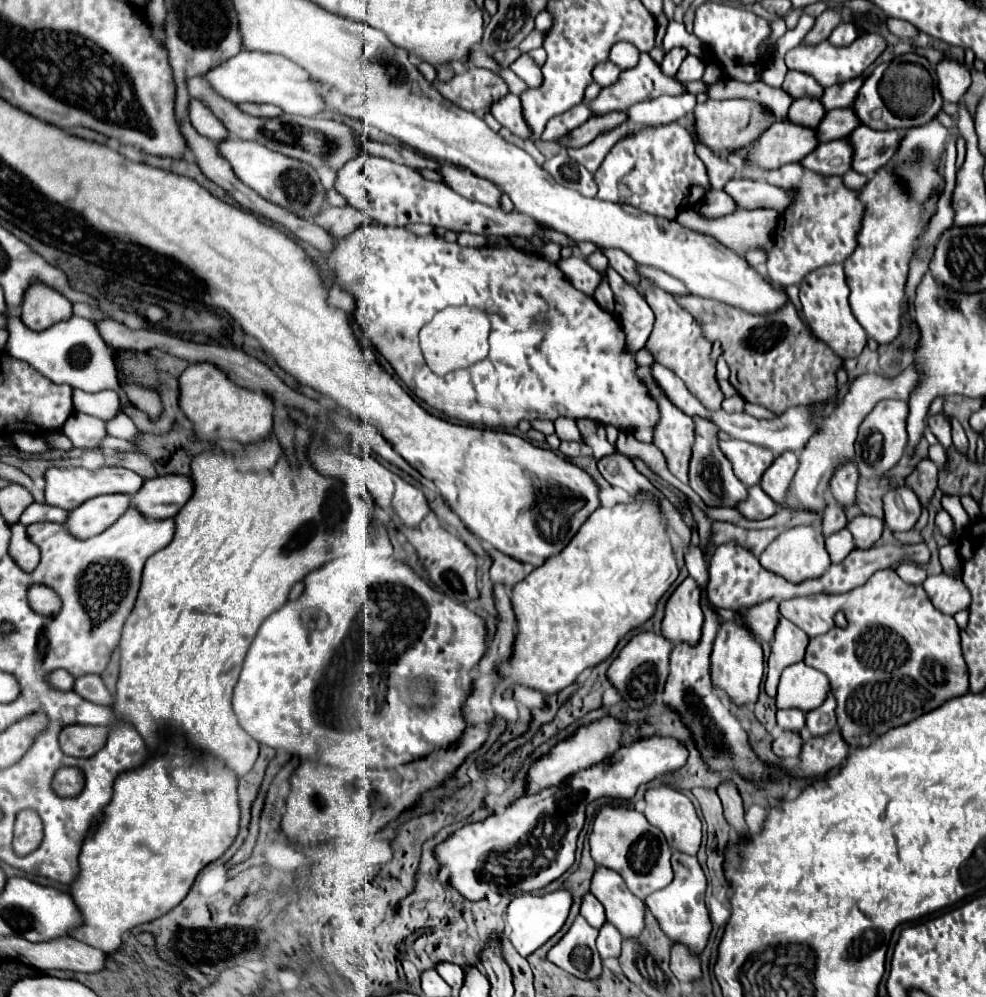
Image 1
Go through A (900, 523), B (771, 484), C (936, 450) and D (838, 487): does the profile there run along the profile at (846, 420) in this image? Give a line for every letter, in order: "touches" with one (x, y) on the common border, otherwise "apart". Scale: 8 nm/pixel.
A: apart
B: touches (795, 471)
C: apart
D: touches (834, 470)

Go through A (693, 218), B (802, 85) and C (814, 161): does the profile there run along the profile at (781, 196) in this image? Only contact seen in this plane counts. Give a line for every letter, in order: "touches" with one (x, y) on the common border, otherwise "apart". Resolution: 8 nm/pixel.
A: touches (760, 208)
B: apart
C: apart

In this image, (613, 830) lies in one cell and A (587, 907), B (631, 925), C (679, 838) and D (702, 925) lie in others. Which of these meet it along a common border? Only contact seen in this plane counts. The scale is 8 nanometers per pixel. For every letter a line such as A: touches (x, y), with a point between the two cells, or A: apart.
A: apart
B: touches (622, 879)
C: touches (660, 831)
D: touches (669, 883)

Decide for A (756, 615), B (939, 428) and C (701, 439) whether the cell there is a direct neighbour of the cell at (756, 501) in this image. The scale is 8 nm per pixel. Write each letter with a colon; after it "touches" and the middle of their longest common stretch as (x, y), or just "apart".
A: apart
B: apart
C: touches (742, 499)

